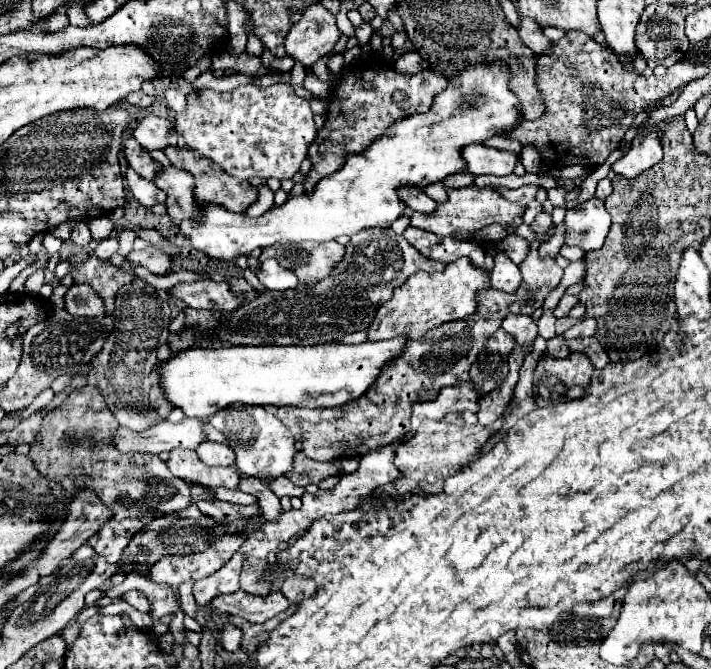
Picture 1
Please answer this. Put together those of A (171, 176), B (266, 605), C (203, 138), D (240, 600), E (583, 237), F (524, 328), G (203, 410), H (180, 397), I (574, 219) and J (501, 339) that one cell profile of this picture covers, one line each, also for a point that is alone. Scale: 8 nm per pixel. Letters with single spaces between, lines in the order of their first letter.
A
B D
C
E I
F
G H
J

